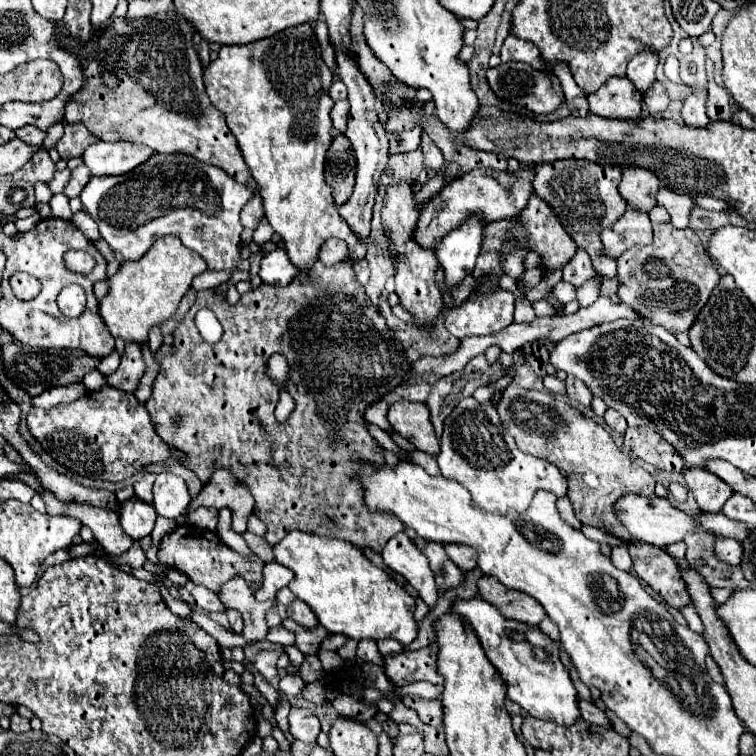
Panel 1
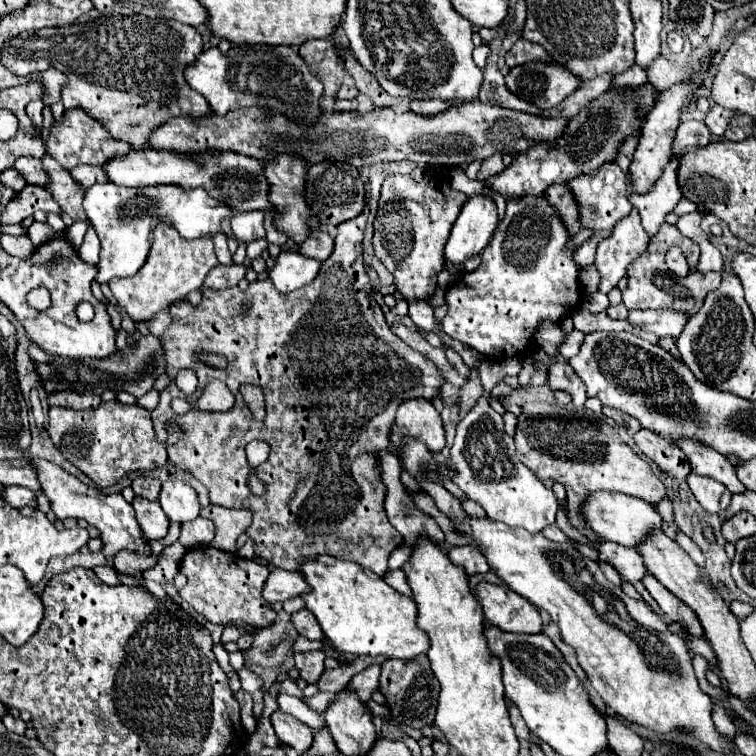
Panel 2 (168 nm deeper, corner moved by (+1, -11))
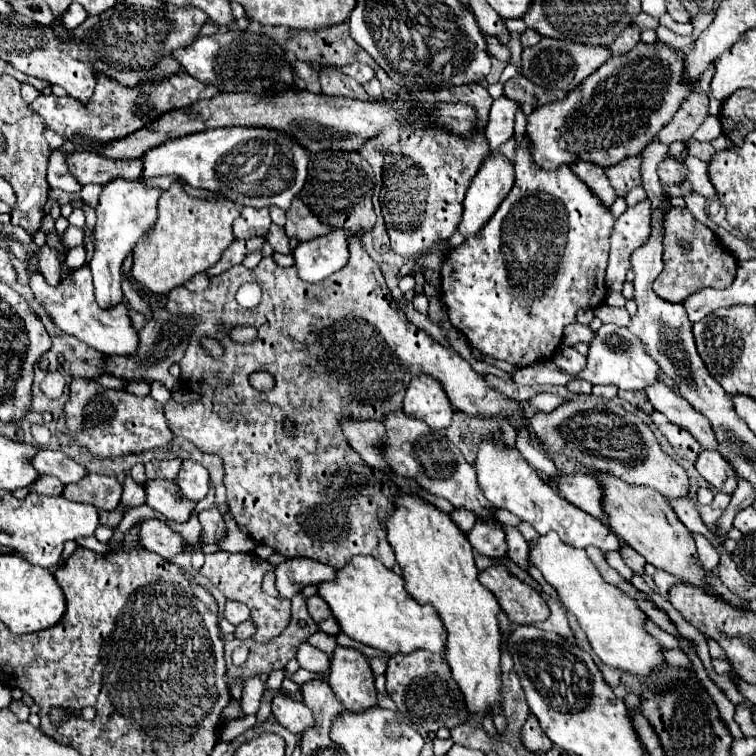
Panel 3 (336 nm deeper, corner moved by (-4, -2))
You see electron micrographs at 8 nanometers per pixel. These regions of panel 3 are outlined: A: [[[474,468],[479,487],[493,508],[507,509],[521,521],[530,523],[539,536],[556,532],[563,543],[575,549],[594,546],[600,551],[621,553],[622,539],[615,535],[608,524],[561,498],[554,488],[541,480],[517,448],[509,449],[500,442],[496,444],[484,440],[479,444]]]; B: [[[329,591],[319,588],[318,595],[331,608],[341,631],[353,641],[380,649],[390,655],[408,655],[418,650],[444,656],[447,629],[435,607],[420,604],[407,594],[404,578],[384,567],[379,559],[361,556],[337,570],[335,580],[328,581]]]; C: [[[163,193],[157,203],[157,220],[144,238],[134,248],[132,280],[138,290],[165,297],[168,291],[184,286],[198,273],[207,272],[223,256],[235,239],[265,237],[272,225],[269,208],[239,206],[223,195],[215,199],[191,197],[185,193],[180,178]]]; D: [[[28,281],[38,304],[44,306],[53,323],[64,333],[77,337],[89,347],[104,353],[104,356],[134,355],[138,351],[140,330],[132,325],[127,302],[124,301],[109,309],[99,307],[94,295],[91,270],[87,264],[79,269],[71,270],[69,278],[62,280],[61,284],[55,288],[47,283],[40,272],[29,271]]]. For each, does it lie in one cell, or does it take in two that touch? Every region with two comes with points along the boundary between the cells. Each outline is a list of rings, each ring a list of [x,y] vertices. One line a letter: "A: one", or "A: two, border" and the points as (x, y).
A: one
B: one
C: two, border (242, 206), (240, 213), (231, 225), (233, 235), (236, 238)
D: one

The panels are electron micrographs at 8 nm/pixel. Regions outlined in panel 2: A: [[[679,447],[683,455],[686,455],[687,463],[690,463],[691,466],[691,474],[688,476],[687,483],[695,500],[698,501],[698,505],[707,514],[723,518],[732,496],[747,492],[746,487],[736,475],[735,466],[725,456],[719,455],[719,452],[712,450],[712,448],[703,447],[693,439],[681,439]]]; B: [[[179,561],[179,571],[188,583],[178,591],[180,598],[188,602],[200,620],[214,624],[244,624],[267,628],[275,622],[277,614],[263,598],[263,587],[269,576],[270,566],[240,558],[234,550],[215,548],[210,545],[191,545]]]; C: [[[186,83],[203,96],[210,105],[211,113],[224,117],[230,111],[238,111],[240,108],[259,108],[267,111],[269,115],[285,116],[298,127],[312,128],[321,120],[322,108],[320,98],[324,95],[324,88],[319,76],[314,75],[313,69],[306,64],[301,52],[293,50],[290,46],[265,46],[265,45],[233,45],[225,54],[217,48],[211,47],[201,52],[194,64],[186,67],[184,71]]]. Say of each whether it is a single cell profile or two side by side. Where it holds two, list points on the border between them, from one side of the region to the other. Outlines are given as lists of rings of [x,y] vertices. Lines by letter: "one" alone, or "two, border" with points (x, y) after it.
A: two, border (691, 473), (706, 475), (715, 479), (721, 482), (733, 494)
B: one
C: one

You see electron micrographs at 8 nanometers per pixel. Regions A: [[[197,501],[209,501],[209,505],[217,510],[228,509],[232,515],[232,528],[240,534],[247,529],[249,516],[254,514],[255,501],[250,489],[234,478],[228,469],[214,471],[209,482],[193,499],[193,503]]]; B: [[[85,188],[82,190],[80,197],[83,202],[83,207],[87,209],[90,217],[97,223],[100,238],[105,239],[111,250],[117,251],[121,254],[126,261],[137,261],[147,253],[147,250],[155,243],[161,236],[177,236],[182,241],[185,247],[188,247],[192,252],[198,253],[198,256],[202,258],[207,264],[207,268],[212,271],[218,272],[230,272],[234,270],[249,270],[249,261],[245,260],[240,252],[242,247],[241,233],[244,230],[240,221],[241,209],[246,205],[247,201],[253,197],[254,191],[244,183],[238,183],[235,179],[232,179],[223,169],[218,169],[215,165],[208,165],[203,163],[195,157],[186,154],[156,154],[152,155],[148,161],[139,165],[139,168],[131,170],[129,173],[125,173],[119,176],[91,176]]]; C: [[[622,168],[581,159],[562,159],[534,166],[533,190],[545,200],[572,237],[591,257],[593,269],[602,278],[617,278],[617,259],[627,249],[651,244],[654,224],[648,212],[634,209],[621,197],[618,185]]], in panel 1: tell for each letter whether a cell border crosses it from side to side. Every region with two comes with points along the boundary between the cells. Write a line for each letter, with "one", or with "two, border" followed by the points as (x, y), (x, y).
A: one
B: one
C: two, border (628, 206), (617, 220), (599, 233), (602, 250), (616, 259)

